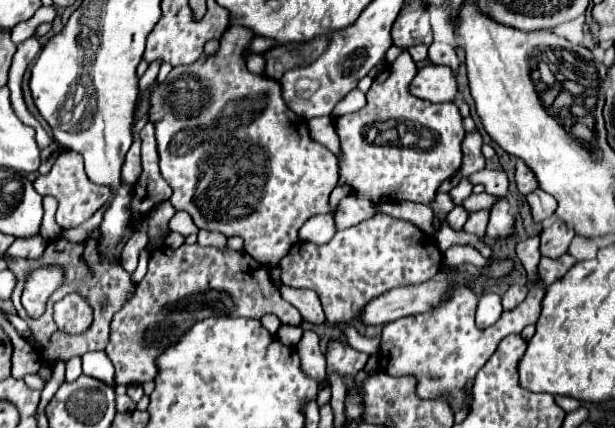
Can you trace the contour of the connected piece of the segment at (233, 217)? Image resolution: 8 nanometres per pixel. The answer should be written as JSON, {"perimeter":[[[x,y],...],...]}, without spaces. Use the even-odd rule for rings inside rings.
{"perimeter":[[[230,26],[230,30],[226,32],[224,40],[220,40],[220,50],[214,56],[202,56],[200,62],[194,62],[192,66],[178,66],[172,68],[172,72],[166,78],[166,84],[156,86],[152,90],[152,100],[150,100],[150,120],[156,124],[156,142],[158,142],[158,154],[160,154],[160,170],[162,170],[162,178],[170,184],[170,188],[174,190],[172,194],[172,206],[176,210],[186,210],[198,228],[202,230],[210,230],[210,232],[220,232],[228,238],[238,236],[244,240],[246,244],[246,252],[256,258],[260,264],[266,266],[276,266],[280,262],[280,258],[284,258],[284,254],[292,248],[292,244],[298,240],[298,228],[312,216],[316,214],[326,214],[328,212],[328,196],[334,190],[336,182],[338,182],[338,160],[336,156],[324,148],[318,142],[312,142],[308,136],[308,126],[306,120],[294,114],[294,122],[292,122],[292,112],[288,110],[288,106],[284,104],[284,100],[280,98],[280,84],[268,76],[256,76],[252,72],[248,72],[244,60],[242,60],[242,48],[250,42],[252,34],[248,34],[248,30],[242,30],[242,26]],[[224,116],[230,116],[230,122],[224,122]]]}

